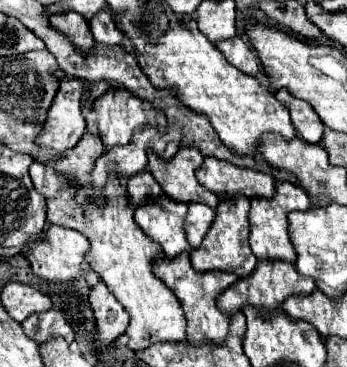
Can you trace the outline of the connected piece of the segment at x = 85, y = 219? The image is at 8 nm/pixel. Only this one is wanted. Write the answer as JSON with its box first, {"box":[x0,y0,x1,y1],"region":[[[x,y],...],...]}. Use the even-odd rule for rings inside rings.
{"box":[31,133,187,351],"region":[[[85,133],[85,137],[81,137],[73,149],[63,153],[61,161],[55,161],[49,167],[37,163],[31,165],[31,181],[37,193],[41,193],[47,201],[47,221],[53,225],[77,229],[89,239],[91,251],[87,251],[85,259],[129,313],[131,321],[127,327],[127,345],[133,351],[147,349],[151,343],[187,343],[187,321],[179,299],[153,273],[153,261],[157,253],[161,255],[161,249],[157,249],[157,245],[153,245],[141,233],[141,227],[135,223],[133,211],[129,209],[123,187],[117,185],[117,181],[109,185],[109,205],[105,211],[85,209],[85,185],[89,183],[89,169],[93,169],[93,161],[103,151],[105,149],[101,149],[101,141],[97,141],[97,137],[91,133]]]}

